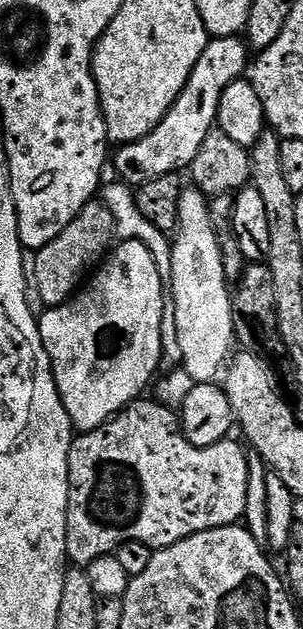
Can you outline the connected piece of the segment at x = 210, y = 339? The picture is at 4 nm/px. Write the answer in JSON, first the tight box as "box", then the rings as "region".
{"box":[170,190,234,384],"region":[[[185,190],[180,196],[180,240],[172,243],[170,311],[176,314],[174,322],[182,370],[190,373],[193,384],[197,384],[213,382],[217,378],[215,375],[219,376],[229,362],[228,350],[232,343],[234,347],[234,312],[230,280],[224,274],[220,235],[208,208],[209,200],[203,191],[191,190]]]}

